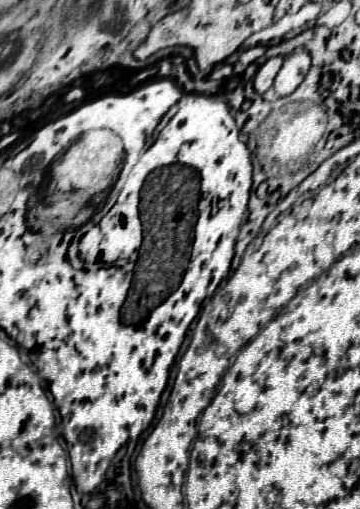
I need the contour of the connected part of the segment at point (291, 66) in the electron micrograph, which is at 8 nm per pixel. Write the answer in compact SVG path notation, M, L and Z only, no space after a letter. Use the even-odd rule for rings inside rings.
M296 51L284 57L284 65L274 79L274 91L278 97L286 97L298 89L310 69L310 55L306 51Z

